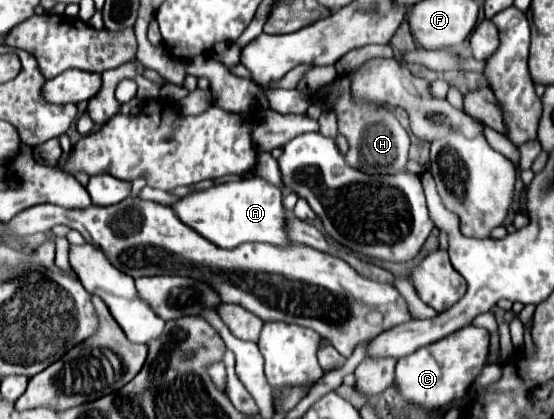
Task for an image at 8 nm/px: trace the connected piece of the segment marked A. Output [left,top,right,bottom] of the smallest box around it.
[172,176,290,248]

